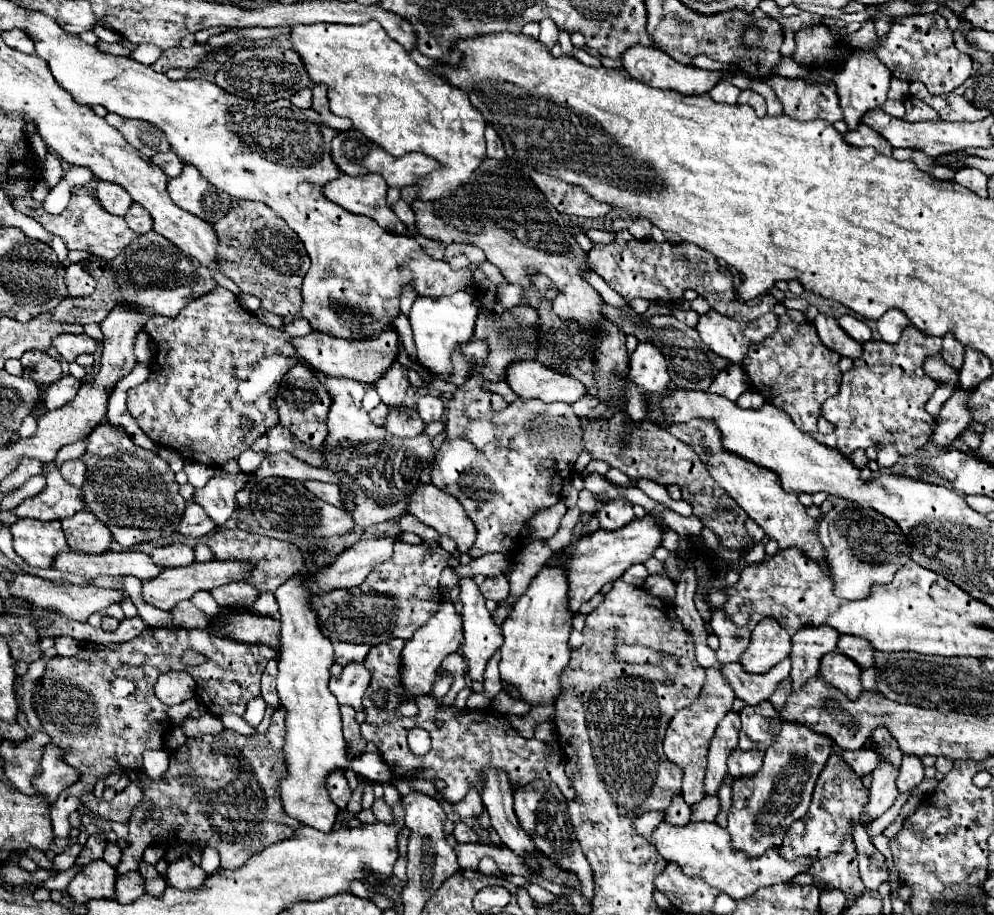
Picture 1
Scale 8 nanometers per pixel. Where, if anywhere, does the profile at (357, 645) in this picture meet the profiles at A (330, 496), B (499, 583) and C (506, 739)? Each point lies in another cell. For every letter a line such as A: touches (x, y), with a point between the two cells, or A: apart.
A: apart
B: apart
C: touches (379, 643)

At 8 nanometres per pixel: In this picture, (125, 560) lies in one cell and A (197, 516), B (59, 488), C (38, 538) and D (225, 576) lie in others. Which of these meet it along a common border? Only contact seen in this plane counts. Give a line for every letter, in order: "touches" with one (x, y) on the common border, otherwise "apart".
A: apart
B: apart
C: touches (56, 556)
D: touches (154, 577)

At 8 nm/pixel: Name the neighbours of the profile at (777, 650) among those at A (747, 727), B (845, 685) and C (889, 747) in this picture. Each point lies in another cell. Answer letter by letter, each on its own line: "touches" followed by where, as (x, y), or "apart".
A: apart
B: apart
C: apart

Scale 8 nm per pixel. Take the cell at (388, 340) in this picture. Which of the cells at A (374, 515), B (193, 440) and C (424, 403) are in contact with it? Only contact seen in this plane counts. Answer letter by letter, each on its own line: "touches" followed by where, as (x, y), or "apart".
A: touches (343, 377)
B: touches (293, 346)
C: apart

